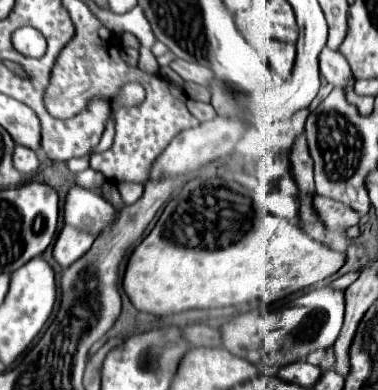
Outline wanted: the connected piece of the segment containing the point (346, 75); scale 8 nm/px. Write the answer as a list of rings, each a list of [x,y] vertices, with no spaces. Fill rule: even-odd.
[[[323,48],[321,56],[319,56],[319,68],[321,68],[321,74],[325,76],[325,80],[341,90],[345,90],[345,86],[351,80],[355,80],[347,60],[339,52],[333,52],[329,48]]]

